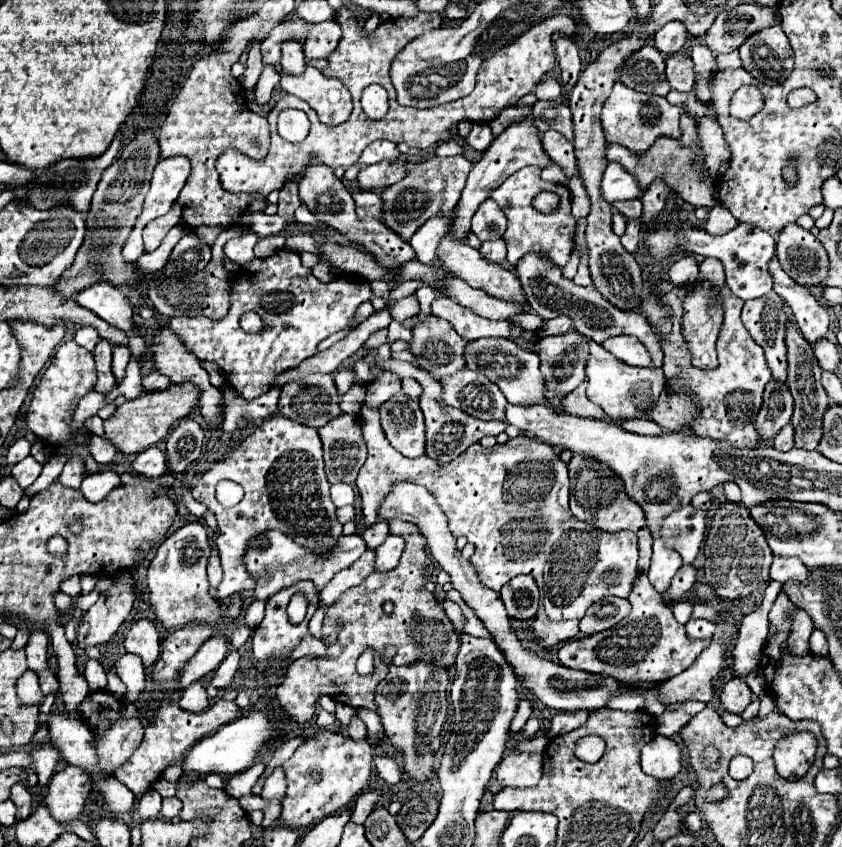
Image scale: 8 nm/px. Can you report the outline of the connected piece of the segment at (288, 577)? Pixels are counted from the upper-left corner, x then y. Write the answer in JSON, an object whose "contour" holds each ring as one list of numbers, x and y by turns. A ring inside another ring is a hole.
{"contour":[[266,530,266,534,258,534,254,542,250,542,250,550,246,550,242,562,250,574,254,574,256,580,256,596,260,600,270,598,270,594,276,594,276,590,284,590,300,580,312,580,314,586,318,586,318,592,332,580,336,572,342,568,348,568,352,562,356,562,366,552,366,544,360,534,342,536,342,542,334,546,334,554,310,554,310,550,302,550,290,536,282,534,280,530]]}

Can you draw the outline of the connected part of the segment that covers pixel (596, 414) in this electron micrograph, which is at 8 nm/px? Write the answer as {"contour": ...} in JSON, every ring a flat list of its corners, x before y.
{"contour":[[582,382,572,394,568,394,562,400,562,404,566,414,574,414,582,418,598,418,598,420,604,418,604,410,586,398,586,382]]}

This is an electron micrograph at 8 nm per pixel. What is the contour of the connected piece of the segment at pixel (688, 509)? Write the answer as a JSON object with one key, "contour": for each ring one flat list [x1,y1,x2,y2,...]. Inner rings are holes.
{"contour":[[692,504,682,506,674,514,662,520,662,538,666,546,678,550,684,564,692,564,700,552,704,532,706,532,706,512,694,508]]}

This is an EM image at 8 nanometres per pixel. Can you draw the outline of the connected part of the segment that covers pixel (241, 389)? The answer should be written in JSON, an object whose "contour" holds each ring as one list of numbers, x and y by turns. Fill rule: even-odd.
{"contour":[[282,248,280,252,276,252,268,258,254,258,252,262,248,262,246,266,240,268,240,272,234,278,234,290,230,292,230,310,228,310,226,318,216,320,216,322,206,316,172,318,172,328,184,340,184,344,190,350,194,350,194,354,200,360,216,362,224,370,228,382,234,386,234,390,238,394,242,394,242,398,254,400,274,386,278,374,286,372,288,368,296,368,302,360,314,356,316,348,322,340,326,340,328,336,332,336,338,330,348,328,350,320,354,318,356,308,364,300,370,300,370,298,372,298,372,290,368,288,366,282,346,280,344,276,338,276,330,283,320,282,312,274,310,268,306,268,298,262,298,252],[248,310,254,310,264,320,262,332,246,334,240,328,238,320]]}

